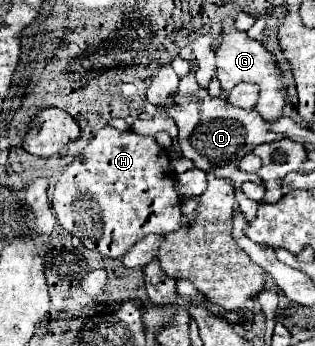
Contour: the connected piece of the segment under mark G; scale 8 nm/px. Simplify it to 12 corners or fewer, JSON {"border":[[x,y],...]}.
{"border":[[224,19],[216,49],[222,93],[260,87],[268,123],[286,107],[286,73],[276,57]]}

